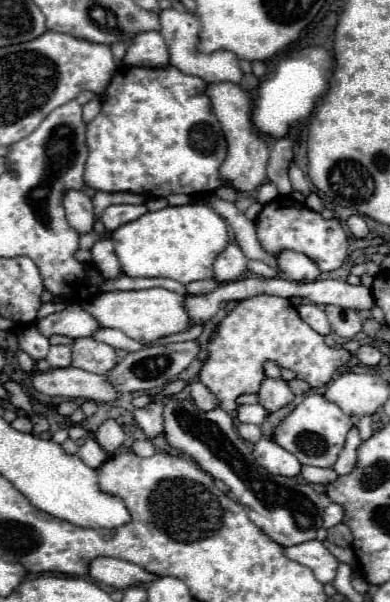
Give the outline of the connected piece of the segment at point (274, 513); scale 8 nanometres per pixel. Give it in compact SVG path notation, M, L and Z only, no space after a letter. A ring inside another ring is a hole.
M173 399L165 403L165 437L167 443L191 459L195 459L209 475L221 479L231 491L233 497L249 511L251 521L269 535L275 543L283 547L299 545L315 539L317 529L321 527L321 515L327 507L327 497L311 489L309 483L295 477L267 475L253 459L253 453L239 437L233 419L227 411L215 409L211 417L195 407L193 401Z

